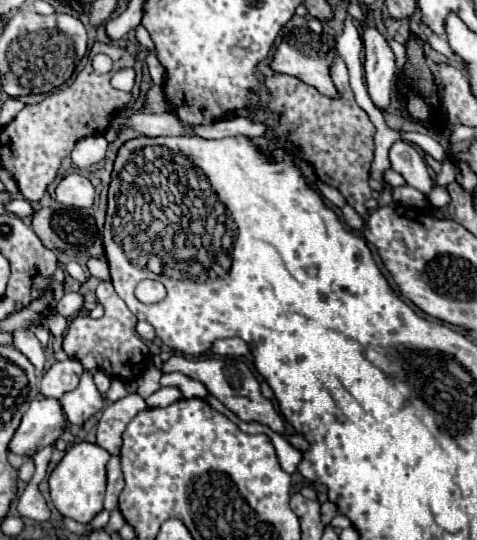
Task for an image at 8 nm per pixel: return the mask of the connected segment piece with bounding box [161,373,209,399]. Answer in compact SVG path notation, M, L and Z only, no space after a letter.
M167 373L167 375L163 375L161 385L163 387L177 387L183 393L183 397L187 397L187 399L189 397L205 399L209 395L209 391L207 391L207 387L203 383L191 379L187 375L183 375L183 373Z

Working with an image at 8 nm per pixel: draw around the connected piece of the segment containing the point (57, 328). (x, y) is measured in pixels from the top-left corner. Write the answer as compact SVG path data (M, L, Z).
M55 309L47 315L47 325L49 325L49 329L51 329L51 333L55 335L55 337L61 337L63 333L65 333L65 329L67 329L67 319L65 317L61 317Z

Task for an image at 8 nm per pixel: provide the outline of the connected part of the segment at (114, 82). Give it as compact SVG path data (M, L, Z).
M129 67L129 69L117 71L111 79L111 85L121 91L131 91L133 88L133 81L135 81L135 71Z

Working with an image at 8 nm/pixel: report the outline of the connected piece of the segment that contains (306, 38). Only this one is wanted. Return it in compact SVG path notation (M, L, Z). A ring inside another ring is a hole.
M297 27L283 37L283 41L277 47L275 57L271 61L271 67L277 73L293 75L293 77L317 87L327 97L339 97L337 87L331 79L331 65L333 65L333 59L335 59L335 51L337 51L335 35L331 35L327 31L323 35L319 35L319 33L313 33L309 27Z

